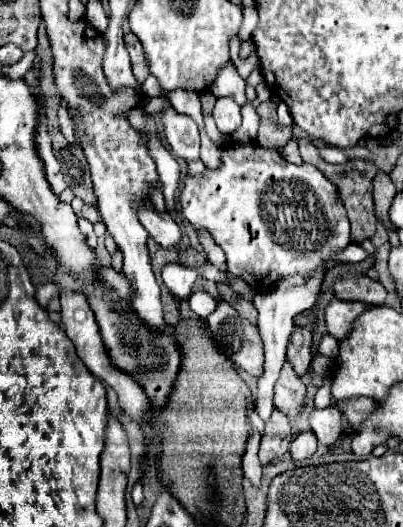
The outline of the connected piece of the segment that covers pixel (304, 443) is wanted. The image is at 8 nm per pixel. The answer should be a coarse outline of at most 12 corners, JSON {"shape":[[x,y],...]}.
{"shape":[[311,430],[299,432],[289,446],[293,460],[305,460],[317,450]]}

